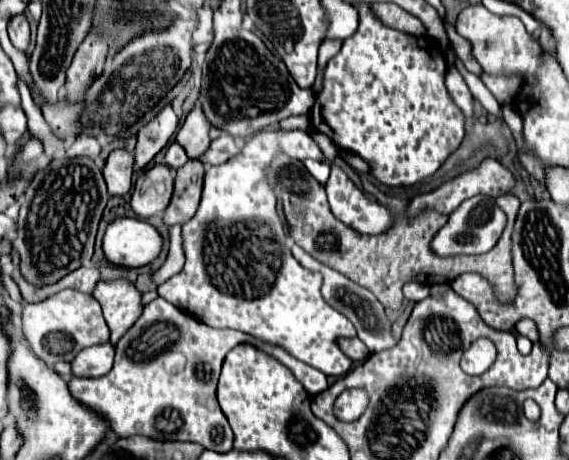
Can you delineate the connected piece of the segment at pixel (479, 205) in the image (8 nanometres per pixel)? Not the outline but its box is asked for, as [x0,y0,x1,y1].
[432,195,506,257]

